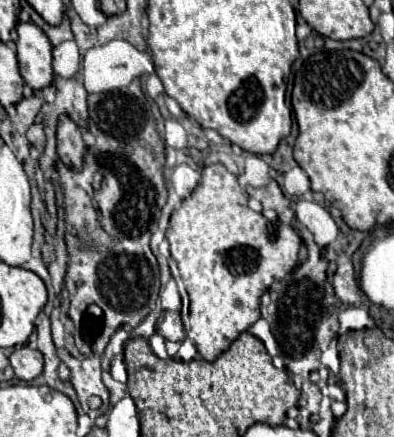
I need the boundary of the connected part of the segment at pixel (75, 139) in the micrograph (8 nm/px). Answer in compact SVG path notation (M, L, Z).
M65 115L59 117L57 155L69 169L81 169L81 165L83 165L85 145L81 139L81 129Z

